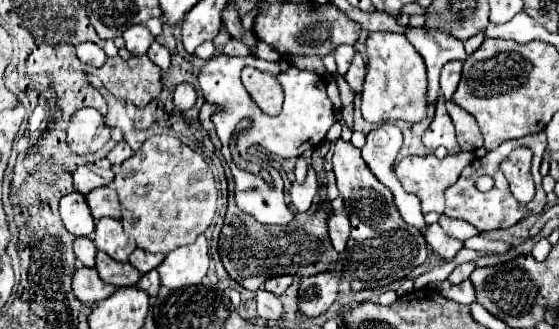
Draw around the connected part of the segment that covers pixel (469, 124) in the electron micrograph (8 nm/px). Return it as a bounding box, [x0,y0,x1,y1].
[447,100,483,150]

